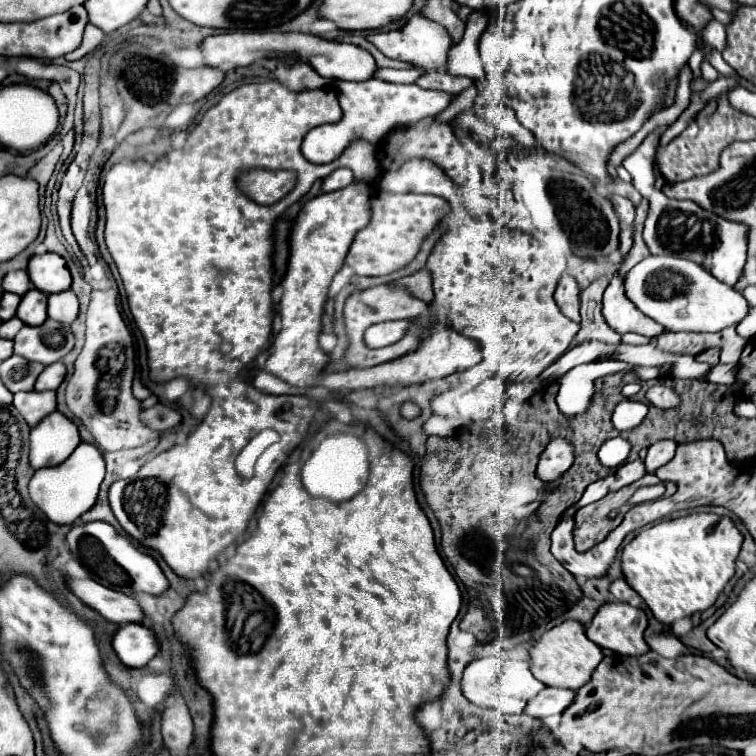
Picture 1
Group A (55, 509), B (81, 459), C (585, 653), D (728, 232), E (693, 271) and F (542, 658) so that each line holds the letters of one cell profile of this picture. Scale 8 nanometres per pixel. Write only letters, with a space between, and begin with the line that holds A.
A B
C F
D
E

